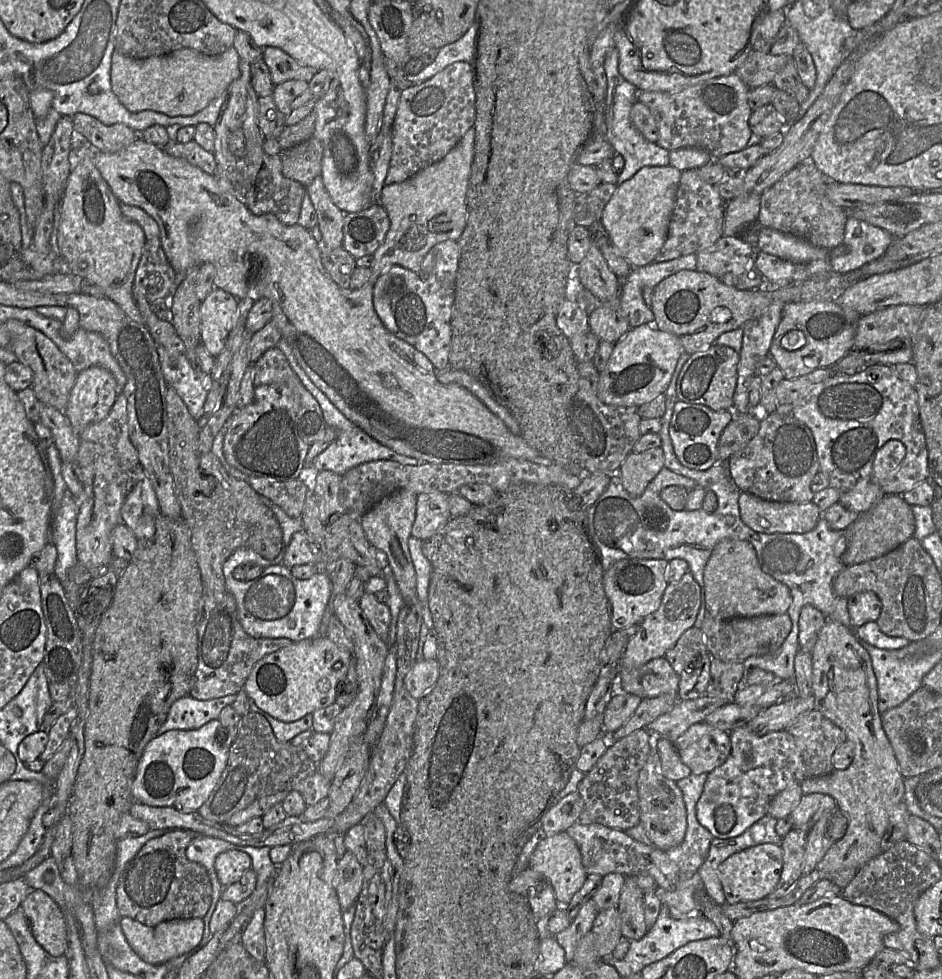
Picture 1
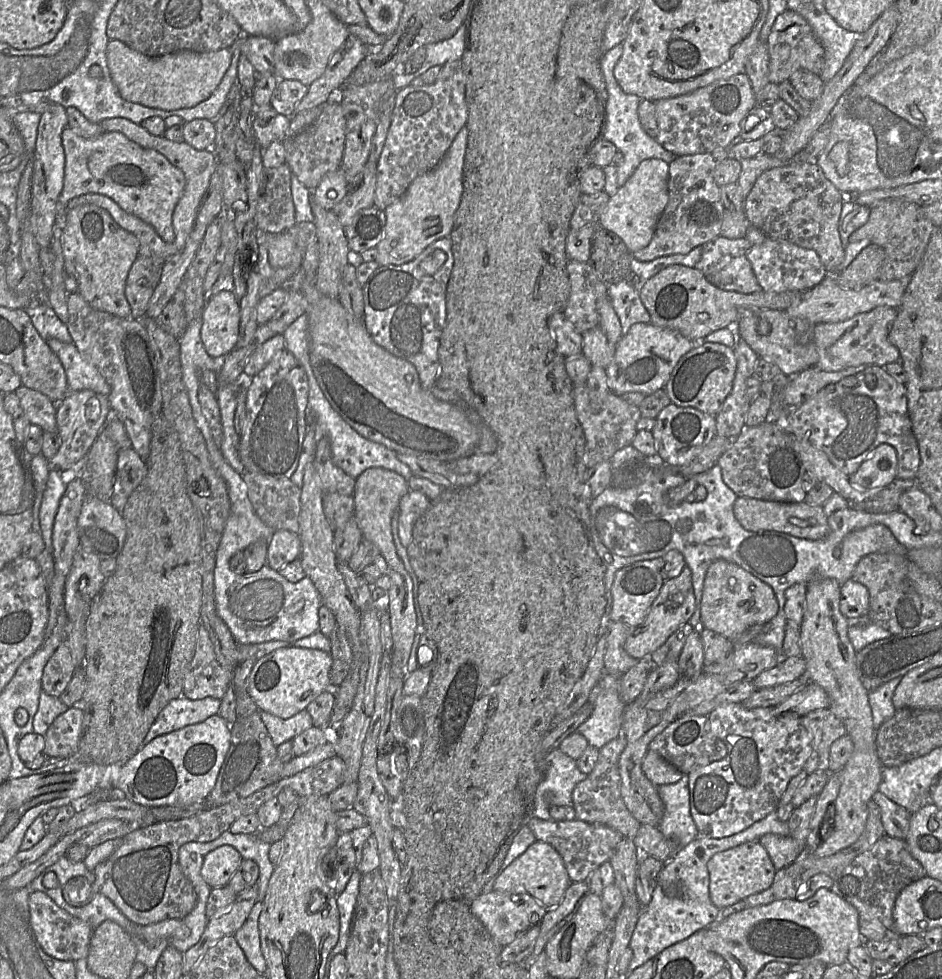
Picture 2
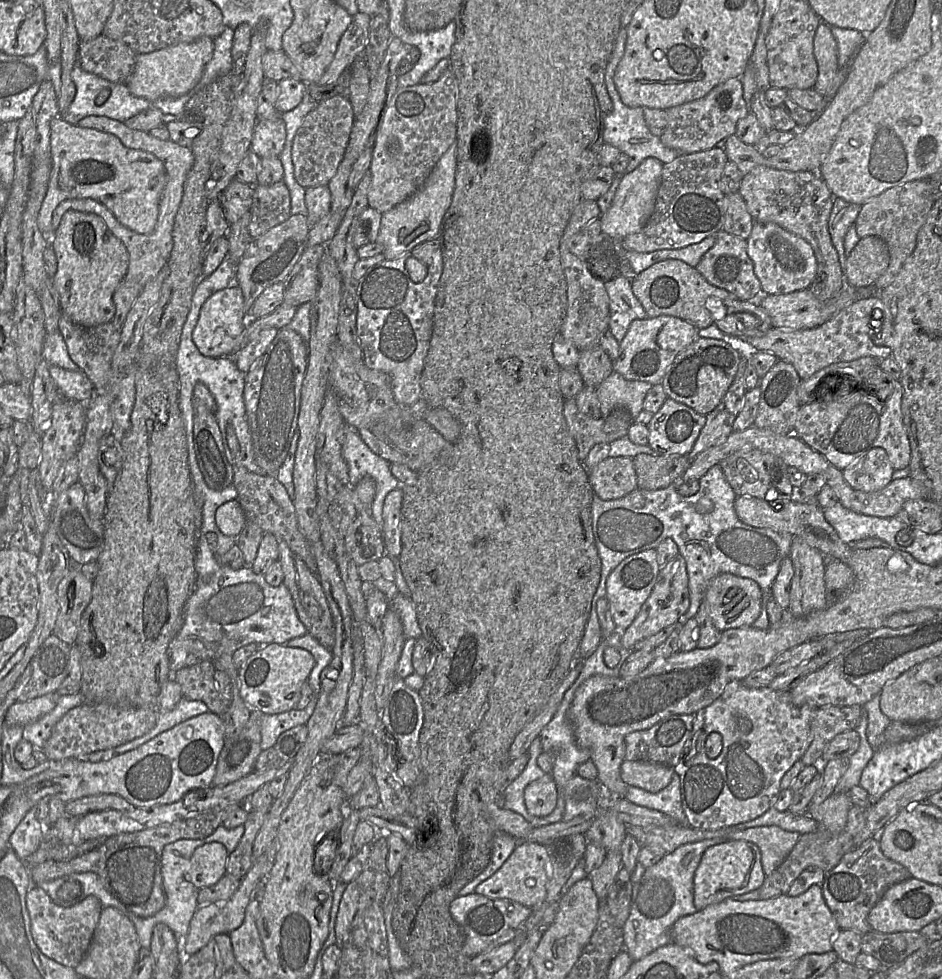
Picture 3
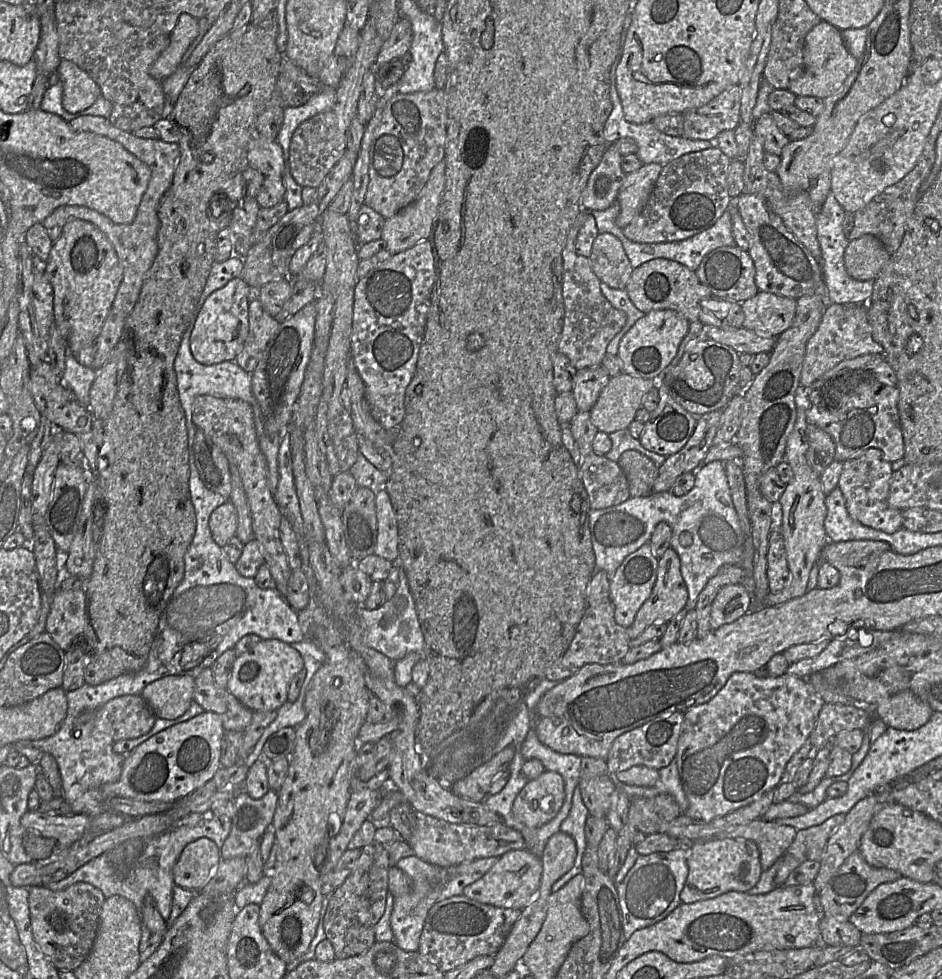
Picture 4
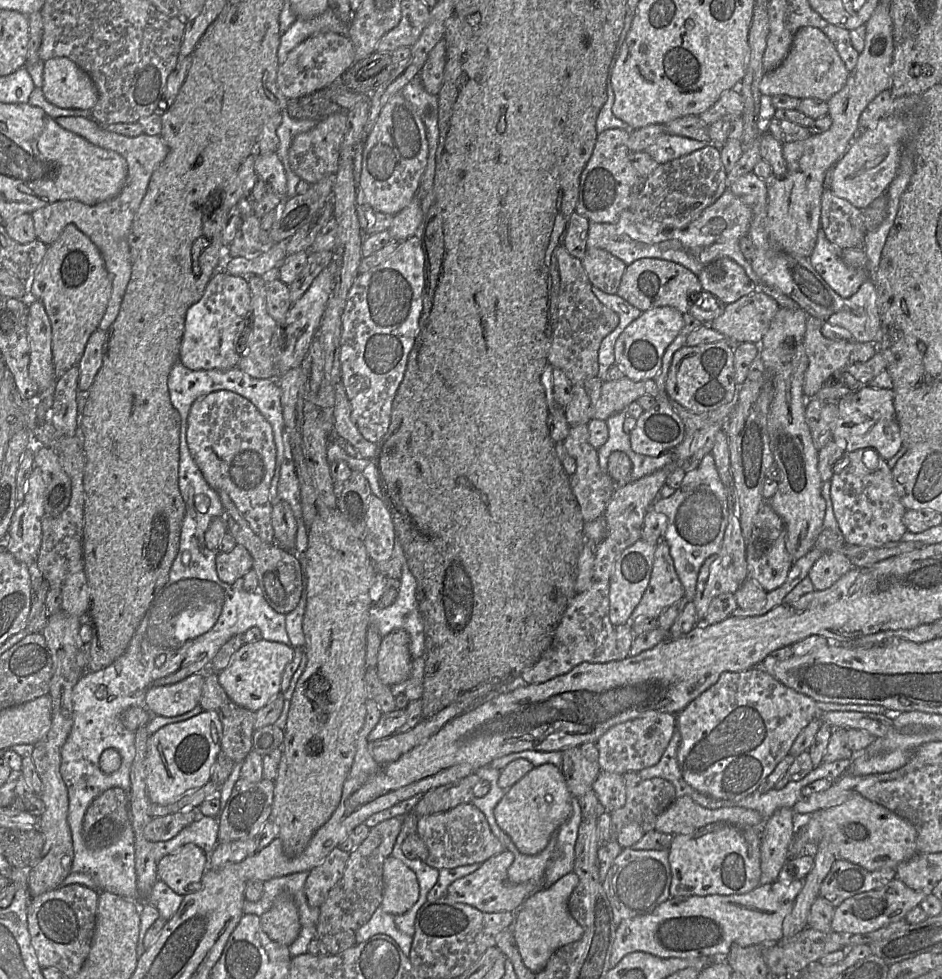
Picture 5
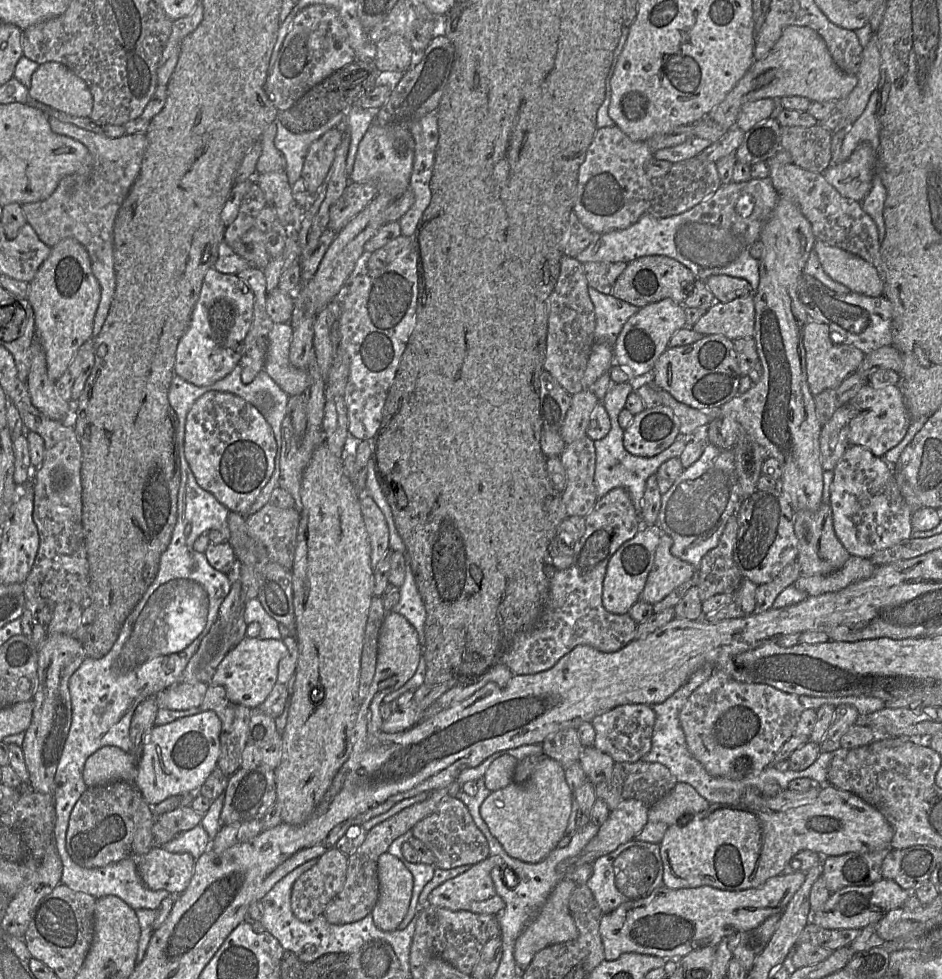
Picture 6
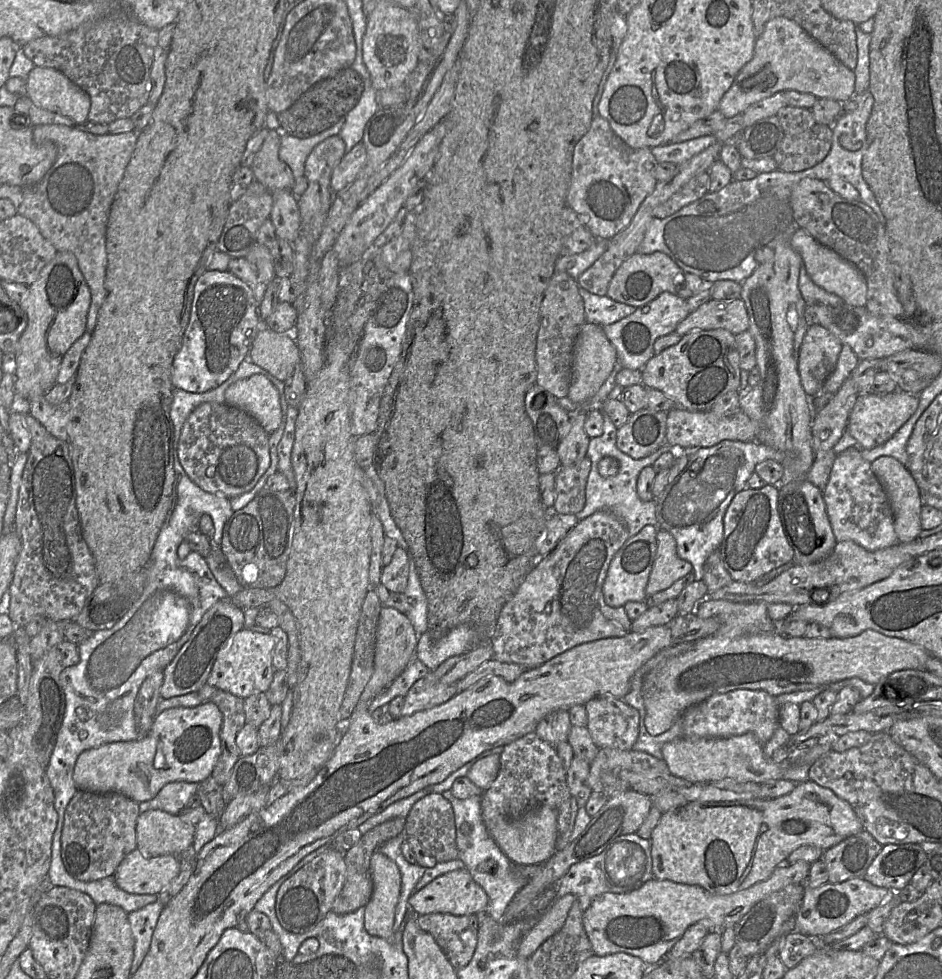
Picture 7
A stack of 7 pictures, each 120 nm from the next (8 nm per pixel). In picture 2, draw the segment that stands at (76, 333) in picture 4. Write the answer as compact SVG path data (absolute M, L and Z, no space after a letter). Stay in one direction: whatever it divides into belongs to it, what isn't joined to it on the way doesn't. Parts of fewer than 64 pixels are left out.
M83 205L69 210L61 234L66 275L93 308L120 318L130 317L125 284L131 266L139 255L135 235L121 228L103 208Z

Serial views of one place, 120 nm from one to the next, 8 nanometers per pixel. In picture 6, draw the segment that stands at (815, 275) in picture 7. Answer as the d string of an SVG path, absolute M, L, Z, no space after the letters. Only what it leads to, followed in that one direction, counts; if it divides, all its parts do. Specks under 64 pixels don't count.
M816 240L813 249L826 272L834 281L846 286L850 292L869 297L881 297L883 294L883 281L876 268L861 257L845 251L839 247L830 246L821 240Z

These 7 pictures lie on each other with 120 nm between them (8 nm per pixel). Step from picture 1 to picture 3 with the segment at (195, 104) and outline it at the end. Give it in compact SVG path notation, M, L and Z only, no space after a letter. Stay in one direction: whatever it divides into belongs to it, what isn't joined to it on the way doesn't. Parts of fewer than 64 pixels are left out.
M201 37L178 43L146 54L137 54L132 75L126 82L130 93L150 102L164 97L180 97L190 92L200 81L214 51L213 40Z

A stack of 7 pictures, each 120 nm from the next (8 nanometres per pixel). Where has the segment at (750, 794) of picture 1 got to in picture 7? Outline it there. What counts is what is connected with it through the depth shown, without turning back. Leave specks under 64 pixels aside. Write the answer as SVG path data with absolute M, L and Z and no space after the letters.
M737 689L716 694L683 712L683 735L688 738L729 738L752 733L764 745L779 727L780 706L775 697L762 690Z

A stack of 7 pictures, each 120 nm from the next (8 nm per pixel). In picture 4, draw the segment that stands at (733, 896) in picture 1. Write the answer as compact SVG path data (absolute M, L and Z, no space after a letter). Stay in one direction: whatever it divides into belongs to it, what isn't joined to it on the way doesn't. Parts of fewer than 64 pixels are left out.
M745 838L704 839L687 848L688 875L680 893L681 902L691 904L717 897L728 891L747 892L760 879L763 871L755 842Z

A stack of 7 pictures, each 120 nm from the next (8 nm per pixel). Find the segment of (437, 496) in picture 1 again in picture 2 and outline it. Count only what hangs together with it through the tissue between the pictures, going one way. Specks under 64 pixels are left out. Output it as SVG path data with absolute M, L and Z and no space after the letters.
M409 490L400 500L397 533L403 546L412 540L413 527L417 519L429 508L431 501L419 491Z

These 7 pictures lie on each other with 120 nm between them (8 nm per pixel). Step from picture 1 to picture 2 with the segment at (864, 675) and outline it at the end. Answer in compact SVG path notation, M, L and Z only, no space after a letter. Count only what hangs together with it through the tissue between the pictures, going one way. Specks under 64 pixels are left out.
M824 578L806 584L805 607L803 619L799 628L800 647L802 657L806 663L805 678L808 682L819 685L829 697L829 709L838 717L854 743L854 752L840 771L840 787L833 803L835 809L834 826L826 838L811 834L807 837L806 847L814 849L815 855L824 857L833 855L852 845L863 833L867 817L868 803L879 790L882 779L883 764L880 761L876 748L877 729L873 724L872 710L869 704L869 691L863 686L856 667L856 653L849 636L850 620L840 611L840 585L834 579Z

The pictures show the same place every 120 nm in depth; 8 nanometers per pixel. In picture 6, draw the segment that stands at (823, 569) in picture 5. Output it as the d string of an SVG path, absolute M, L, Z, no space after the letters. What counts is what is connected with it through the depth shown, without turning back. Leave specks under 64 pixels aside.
M824 470L822 504L816 511L793 511L793 526L798 548L796 561L800 565L801 575L804 576L833 573L840 569L851 556L839 541L834 531L832 511L829 505L832 480L833 472Z

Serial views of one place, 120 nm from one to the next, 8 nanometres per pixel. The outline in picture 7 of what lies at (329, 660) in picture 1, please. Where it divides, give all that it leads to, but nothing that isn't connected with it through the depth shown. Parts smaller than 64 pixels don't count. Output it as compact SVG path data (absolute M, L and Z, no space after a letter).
M242 628L232 638L227 648L215 660L207 684L245 699L253 694L265 693L273 680L273 650L276 639L271 634L261 634Z

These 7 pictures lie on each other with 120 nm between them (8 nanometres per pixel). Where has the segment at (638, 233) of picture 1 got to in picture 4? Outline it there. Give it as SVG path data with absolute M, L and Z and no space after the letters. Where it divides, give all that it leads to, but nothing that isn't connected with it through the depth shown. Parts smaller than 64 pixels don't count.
M650 163L643 165L633 173L626 174L618 194L621 211L616 223L620 228L624 229L642 210L661 173L662 167L661 164Z

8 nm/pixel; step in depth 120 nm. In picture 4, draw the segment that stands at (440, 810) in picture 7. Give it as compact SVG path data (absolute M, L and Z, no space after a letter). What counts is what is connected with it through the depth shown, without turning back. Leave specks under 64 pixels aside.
M426 814L418 815L417 827L406 842L414 855L439 867L457 866L479 858L500 857L508 851L526 848L523 835L503 823L493 826L455 824Z

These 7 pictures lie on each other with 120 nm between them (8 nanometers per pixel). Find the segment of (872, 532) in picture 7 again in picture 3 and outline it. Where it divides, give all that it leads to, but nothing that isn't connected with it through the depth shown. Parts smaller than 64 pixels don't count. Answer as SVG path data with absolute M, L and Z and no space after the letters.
M881 447L868 450L842 470L846 482L855 490L874 492L892 481L894 468Z

